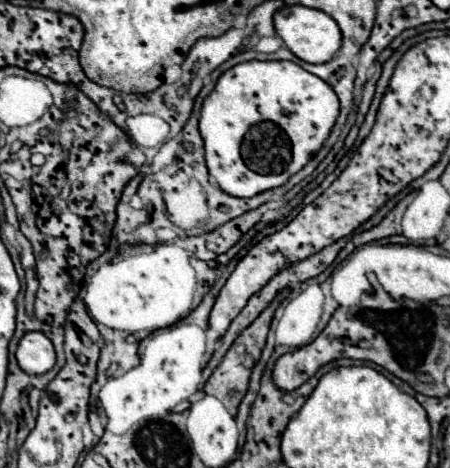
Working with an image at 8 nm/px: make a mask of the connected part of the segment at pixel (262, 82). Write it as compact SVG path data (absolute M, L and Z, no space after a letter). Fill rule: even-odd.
M248 61L248 63L238 63L236 67L228 69L216 83L216 87L212 89L212 93L206 97L204 105L202 105L202 115L200 115L200 135L204 139L204 157L206 157L206 167L210 171L210 175L216 177L220 189L232 197L254 197L262 191L274 189L284 185L292 175L296 175L322 147L322 143L328 139L330 129L336 123L336 117L340 113L340 103L336 93L330 89L328 83L324 83L320 77L304 71L300 65L292 63L292 61Z

